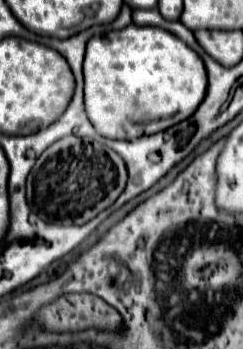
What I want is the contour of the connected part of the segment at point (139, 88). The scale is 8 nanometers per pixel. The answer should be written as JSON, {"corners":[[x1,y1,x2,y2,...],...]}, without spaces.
{"corners":[[129,24,123,30,97,34,87,42,85,62,85,112,93,128,115,140,147,136,147,122,159,122,151,130,175,126,187,120,205,98,207,72,203,60,183,40,167,30]]}

